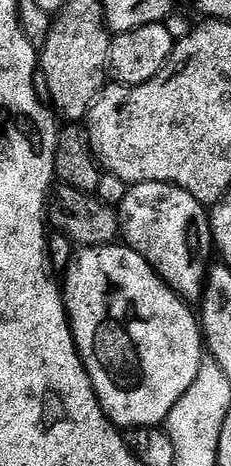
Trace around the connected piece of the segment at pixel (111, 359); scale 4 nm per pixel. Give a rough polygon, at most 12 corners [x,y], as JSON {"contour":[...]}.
{"contour":[[123,243],[62,280],[109,421],[160,427],[206,360],[202,325]]}

